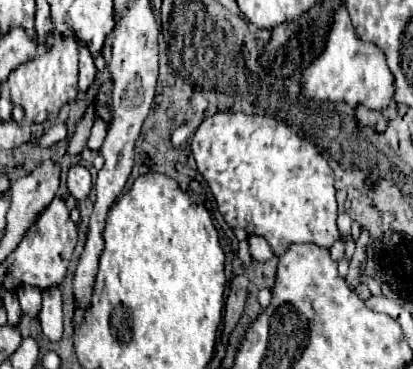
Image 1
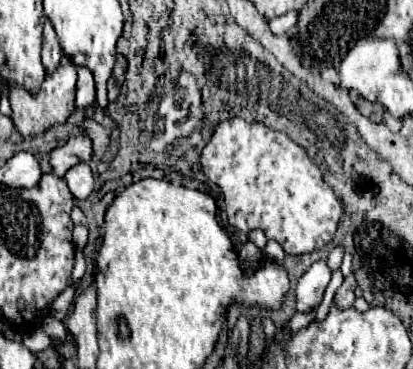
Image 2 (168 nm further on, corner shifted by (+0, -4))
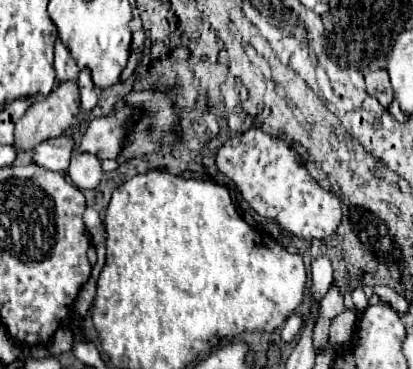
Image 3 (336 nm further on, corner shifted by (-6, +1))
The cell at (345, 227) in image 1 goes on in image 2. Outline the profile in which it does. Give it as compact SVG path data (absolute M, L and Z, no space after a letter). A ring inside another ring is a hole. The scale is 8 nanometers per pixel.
M336 246L336 248L334 248L330 254L328 254L328 258L326 258L326 264L328 264L328 268L330 268L332 272L336 272L336 270L340 268L342 256L344 256L344 248L342 248L342 246Z

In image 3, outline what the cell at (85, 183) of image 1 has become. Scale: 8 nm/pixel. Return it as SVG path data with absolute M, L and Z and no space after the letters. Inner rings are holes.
M74 153L68 167L68 177L78 189L96 189L102 179L100 159L90 153Z

